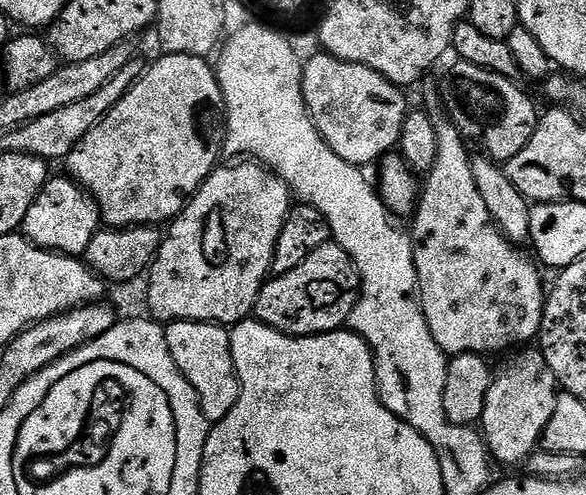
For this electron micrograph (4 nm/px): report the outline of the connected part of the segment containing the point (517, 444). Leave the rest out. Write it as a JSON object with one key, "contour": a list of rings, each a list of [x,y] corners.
{"contour":[[[523,349],[509,358],[492,376],[486,395],[485,411],[479,422],[490,456],[499,464],[515,465],[526,462],[538,448],[543,431],[556,407],[558,381],[538,349]]]}

